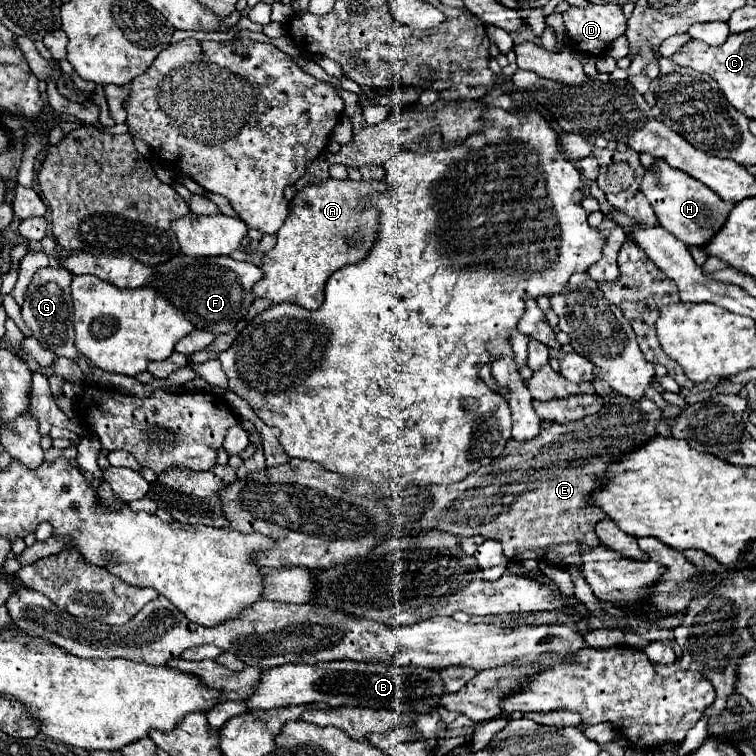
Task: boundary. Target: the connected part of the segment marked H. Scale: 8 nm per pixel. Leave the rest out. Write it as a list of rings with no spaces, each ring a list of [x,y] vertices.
[[[656,158],[654,164],[646,168],[640,192],[652,204],[660,226],[688,246],[704,246],[704,242],[708,242],[708,238],[712,238],[712,234],[724,224],[728,212],[734,206],[732,202],[724,202],[716,192],[712,192],[696,178],[668,166],[664,158]]]

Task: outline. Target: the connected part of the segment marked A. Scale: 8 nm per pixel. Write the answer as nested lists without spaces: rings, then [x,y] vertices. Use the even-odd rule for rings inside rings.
[[[328,178],[300,190],[292,198],[292,210],[286,222],[276,232],[276,246],[264,256],[264,280],[254,286],[254,294],[268,298],[274,304],[292,302],[306,310],[318,310],[324,302],[324,286],[330,274],[342,266],[358,262],[358,258],[364,258],[374,246],[379,214],[373,207],[362,206],[362,198],[368,196],[373,187],[389,188],[375,180],[354,182],[348,178]]]

